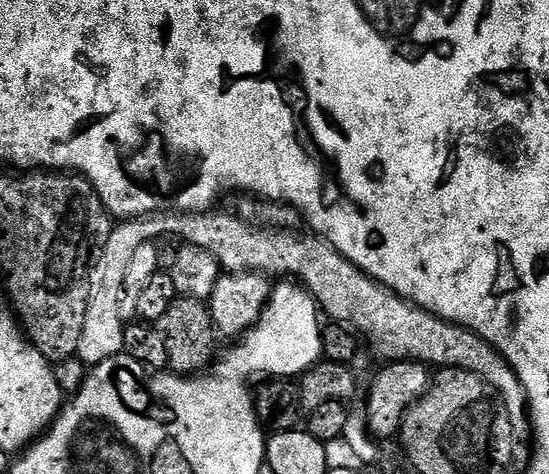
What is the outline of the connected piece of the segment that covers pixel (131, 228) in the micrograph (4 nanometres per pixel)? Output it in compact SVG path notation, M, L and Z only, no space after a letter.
M206 211L204 213L167 213L151 215L147 218L132 218L116 224L105 241L101 256L101 270L90 272L89 275L89 302L87 303L87 315L83 323L83 335L79 335L79 347L76 360L82 361L85 367L92 367L103 363L103 359L111 359L123 352L123 331L125 319L118 309L120 301L120 289L123 287L124 275L131 263L131 259L140 245L159 240L163 235L180 235L184 244L201 247L209 250L216 257L222 270L228 273L261 272L271 277L275 274L297 275L309 295L317 302L318 308L329 317L330 322L344 325L353 329L362 338L367 337L370 349L383 363L395 361L417 361L429 367L437 369L459 369L473 373L483 379L492 387L511 419L513 436L516 440L526 439L530 436L531 426L528 419L528 401L518 375L510 364L486 340L462 325L451 324L441 317L429 313L426 309L412 306L402 300L393 290L386 289L373 278L366 276L361 269L355 268L351 262L339 255L334 249L316 235L308 235L301 239L296 232L283 229L258 229L257 226L247 225L240 220L235 213L217 213L218 211Z

